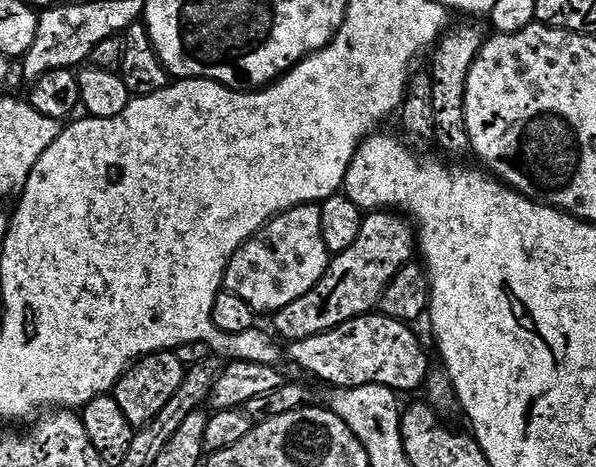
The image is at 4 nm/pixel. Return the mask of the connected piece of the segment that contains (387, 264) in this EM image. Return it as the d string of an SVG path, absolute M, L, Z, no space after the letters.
M370 211L363 216L356 243L331 260L322 281L316 283L308 295L273 314L274 329L283 337L283 342L320 335L354 317L367 316L377 306L384 287L388 287L391 279L411 260L410 251L412 253L416 247L411 226L409 229L401 219L390 211Z

